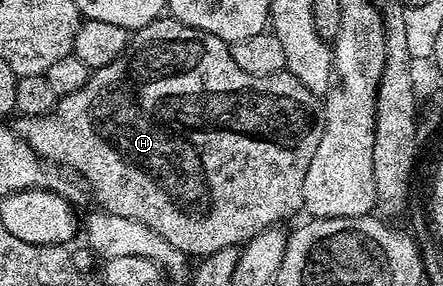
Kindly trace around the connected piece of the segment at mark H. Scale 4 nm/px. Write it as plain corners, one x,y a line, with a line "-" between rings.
161,17
150,25
139,27
129,38
127,49
114,61
110,61
110,65
95,68
89,74
86,85
78,89
78,93
59,96
53,111
29,118
27,123
26,138
30,149
34,149
34,153
38,153
41,159
59,163
61,167
79,176
85,184
88,182
100,202
97,204
103,210
154,229
158,237
170,241
170,245
174,245
186,257
203,257
218,253
218,249
243,245
258,232
283,224
283,219
290,218
296,210
299,212
303,208
302,185
306,185
306,169
310,169
318,141
322,141
324,105
321,96
306,89
306,85
302,85
302,81
298,81
298,77
294,77
287,69
276,75
254,77
254,73
238,69
238,61
234,61
231,46
214,37
214,33
206,33
171,17

